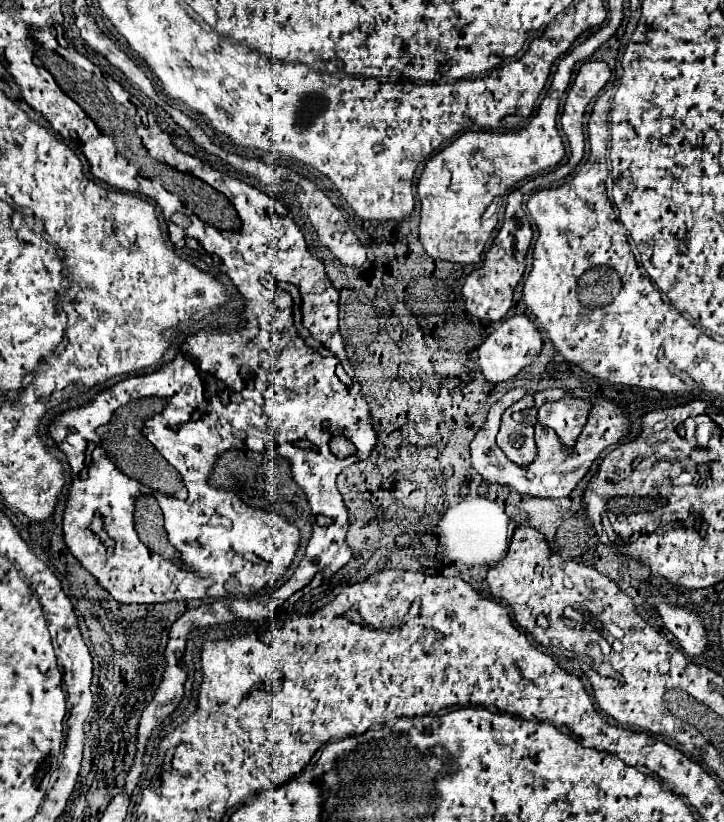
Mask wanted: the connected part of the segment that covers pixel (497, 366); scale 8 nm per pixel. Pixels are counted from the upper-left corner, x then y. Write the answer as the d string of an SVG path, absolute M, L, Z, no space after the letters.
M511 315L511 317L507 317L505 321L499 323L499 327L495 331L491 331L487 335L483 345L479 347L479 365L481 365L483 377L489 383L499 383L499 381L511 379L523 367L533 363L533 359L541 351L541 345L543 345L541 333L537 331L537 327L533 325L533 321L527 315Z

